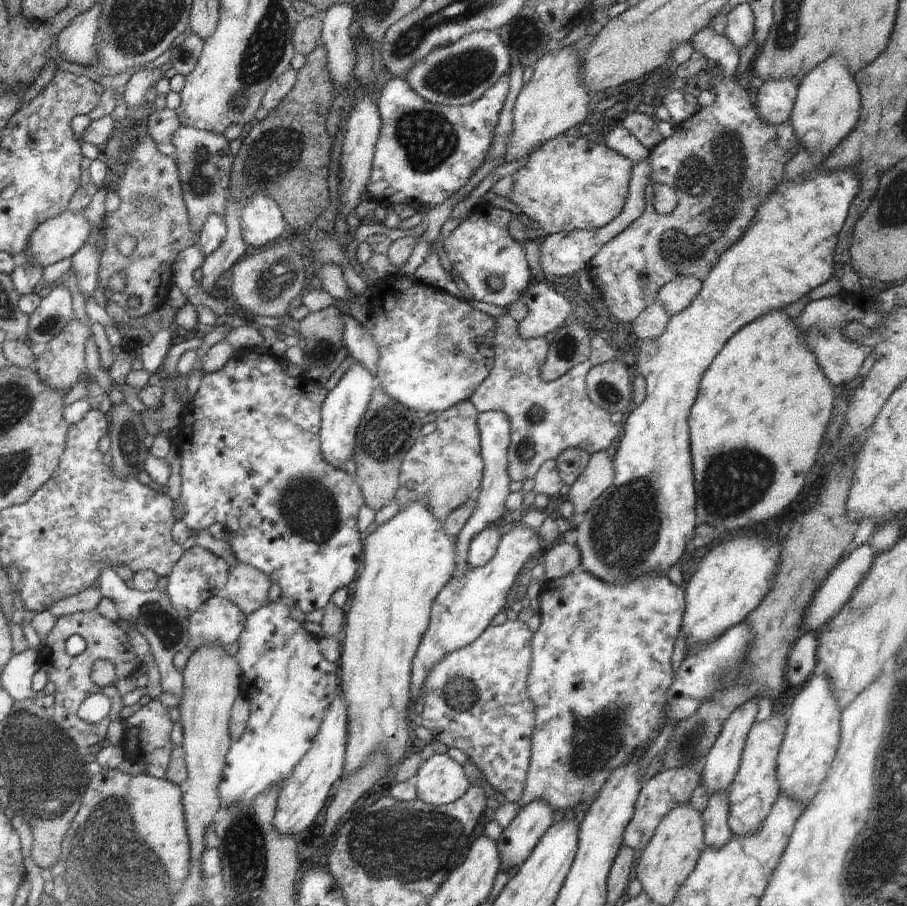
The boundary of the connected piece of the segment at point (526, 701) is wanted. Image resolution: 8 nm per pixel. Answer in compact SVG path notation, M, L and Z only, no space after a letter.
M524 622L490 624L472 644L432 666L418 694L424 699L423 725L434 739L464 753L494 791L516 804L524 791L534 732L534 704L526 692L532 638Z

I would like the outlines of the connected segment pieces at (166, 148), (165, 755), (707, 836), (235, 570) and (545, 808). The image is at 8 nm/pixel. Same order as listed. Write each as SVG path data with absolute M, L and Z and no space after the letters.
M167 107L164 110L157 110L149 116L146 121L148 134L152 136L152 141L156 144L158 152L170 158L176 157L176 148L172 144L174 132L181 126L177 112Z
M151 700L146 706L142 706L138 712L132 714L130 718L122 720L124 726L124 738L121 748L124 757L131 762L145 765L145 774L152 777L163 778L166 775L170 756L174 748L170 739L170 734L174 723L170 720L167 708L160 702Z
M728 789L724 793L709 796L708 806L702 813L704 820L704 843L708 848L722 848L730 840L730 802Z
M245 563L230 566L228 582L222 591L222 595L230 600L240 612L248 614L256 608L269 604L268 590L273 586L270 580L252 566Z
M532 800L522 806L514 820L496 840L502 870L524 864L540 838L554 822L554 810L548 800Z

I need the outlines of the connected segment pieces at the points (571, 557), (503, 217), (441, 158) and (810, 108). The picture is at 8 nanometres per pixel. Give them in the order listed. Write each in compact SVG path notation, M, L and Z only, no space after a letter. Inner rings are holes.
M562 543L554 546L546 552L541 562L545 570L542 580L546 583L582 570L580 551L575 544Z
M482 199L468 214L468 218L464 218L444 241L444 251L452 264L454 276L464 280L476 301L505 308L519 300L520 294L530 284L530 266L526 260L525 244L512 238L508 231L509 222L515 217L516 211L513 209L502 210ZM488 276L500 276L504 280L504 288L498 292L488 290Z
M507 73L488 88L476 102L466 106L452 107L427 102L401 78L388 80L377 100L381 132L373 155L370 179L366 184L372 200L376 200L378 206L382 208L413 207L419 210L427 205L430 207L440 205L458 192L465 184L468 184L468 180L486 160L486 154L492 146L494 129L498 124L500 111L508 93L509 74Z
M836 56L824 64L816 65L798 84L797 97L789 118L797 138L804 132L816 130L824 136L824 156L830 154L840 141L852 132L860 116L860 93L855 80L848 70L838 64Z

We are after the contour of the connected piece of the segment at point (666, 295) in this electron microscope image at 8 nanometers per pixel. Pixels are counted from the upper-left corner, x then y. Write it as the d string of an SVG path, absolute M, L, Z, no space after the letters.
M679 276L665 284L657 294L657 302L669 316L688 308L701 291L702 283L694 277Z

